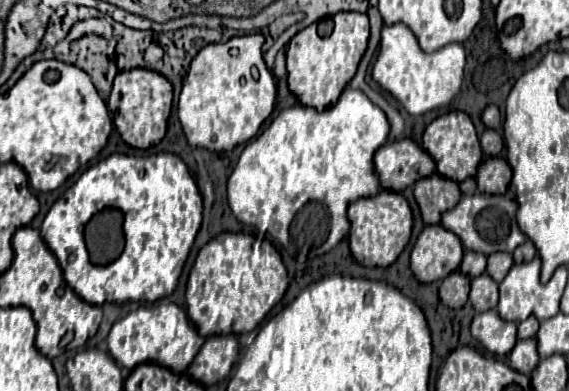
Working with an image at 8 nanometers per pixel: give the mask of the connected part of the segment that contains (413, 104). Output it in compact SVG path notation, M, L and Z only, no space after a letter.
M399 22L385 26L381 32L379 54L373 64L373 80L383 90L391 92L409 114L419 116L451 102L451 98L461 88L463 68L465 68L465 50L461 44L447 44L441 50L427 54L419 48L413 32Z

